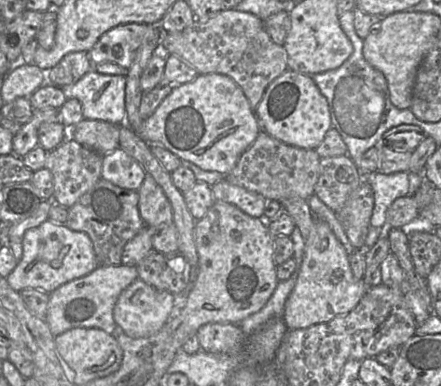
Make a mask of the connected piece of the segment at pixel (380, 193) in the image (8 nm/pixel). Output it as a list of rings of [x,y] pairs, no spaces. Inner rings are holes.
[[[380,172],[362,173],[363,180],[367,181],[374,192],[374,207],[370,225],[381,228],[386,223],[387,211],[391,204],[400,197],[409,194],[408,172],[382,174]]]

